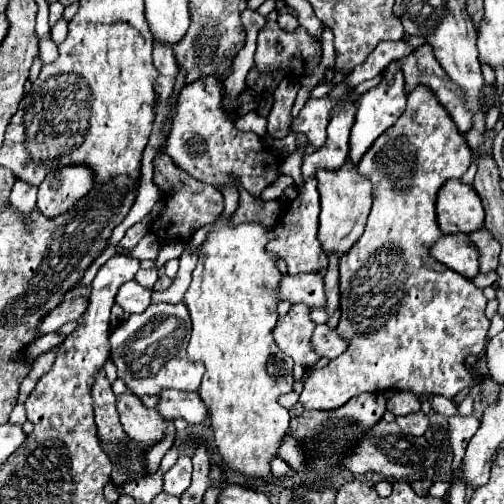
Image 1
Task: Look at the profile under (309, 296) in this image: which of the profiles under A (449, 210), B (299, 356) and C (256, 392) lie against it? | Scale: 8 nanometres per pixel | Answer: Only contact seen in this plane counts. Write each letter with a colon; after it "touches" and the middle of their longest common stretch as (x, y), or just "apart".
A: apart
B: touches (304, 303)
C: touches (279, 287)

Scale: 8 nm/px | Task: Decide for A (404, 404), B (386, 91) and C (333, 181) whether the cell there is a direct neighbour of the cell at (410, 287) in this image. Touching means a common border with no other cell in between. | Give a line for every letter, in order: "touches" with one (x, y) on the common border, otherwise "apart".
A: touches (408, 389)
B: touches (385, 130)
C: touches (369, 211)

